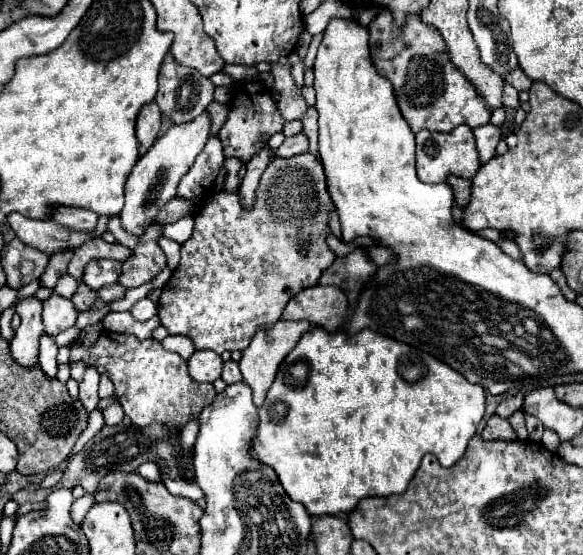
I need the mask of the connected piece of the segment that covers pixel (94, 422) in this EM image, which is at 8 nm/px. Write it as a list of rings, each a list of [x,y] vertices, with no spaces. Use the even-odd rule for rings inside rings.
[[[95,408],[89,416],[91,416],[91,418],[89,418],[89,426],[87,426],[85,434],[81,434],[81,438],[77,440],[77,446],[73,448],[73,454],[79,452],[79,450],[83,448],[83,444],[85,444],[93,434],[97,434],[97,432],[103,428],[103,424],[105,424],[105,420],[103,420],[103,410],[101,410],[101,408]]]

